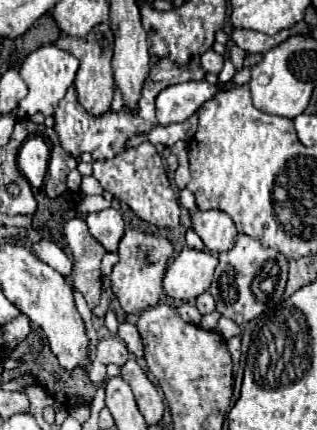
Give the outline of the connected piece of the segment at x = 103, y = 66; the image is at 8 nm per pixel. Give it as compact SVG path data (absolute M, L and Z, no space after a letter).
M97 25L92 31L89 31L85 37L59 37L53 45L59 49L69 51L75 55L81 65L75 77L75 91L79 97L79 103L91 113L91 115L101 115L109 109L115 81L113 81L113 69L111 69L111 59L113 59L113 31L109 25Z

